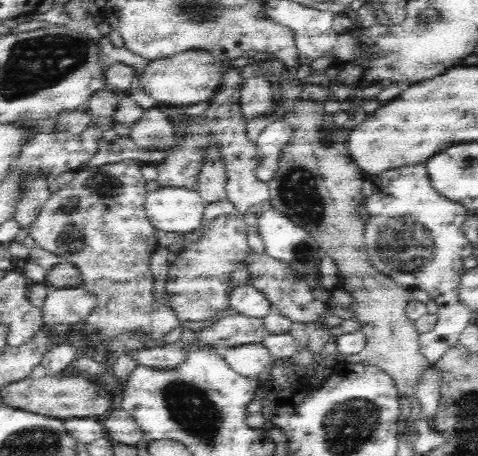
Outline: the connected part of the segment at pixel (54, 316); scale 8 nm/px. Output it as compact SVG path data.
M47 286L45 305L42 307L44 325L75 325L83 323L97 305L97 298L82 286L57 289Z

